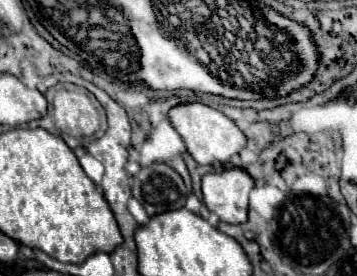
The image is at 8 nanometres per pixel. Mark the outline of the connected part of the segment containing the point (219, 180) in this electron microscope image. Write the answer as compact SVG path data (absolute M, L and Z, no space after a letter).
M243 169L207 173L203 177L203 203L225 223L245 223L251 189L253 179Z

